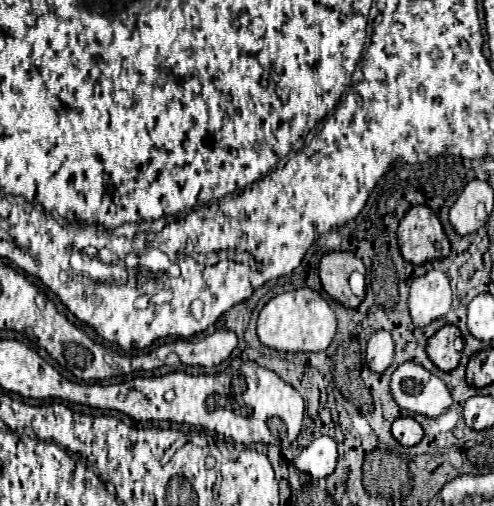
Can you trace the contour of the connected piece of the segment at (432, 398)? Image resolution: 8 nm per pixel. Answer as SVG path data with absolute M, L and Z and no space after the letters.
M403 363L391 375L391 393L401 407L431 419L445 413L453 403L447 385L417 363Z

